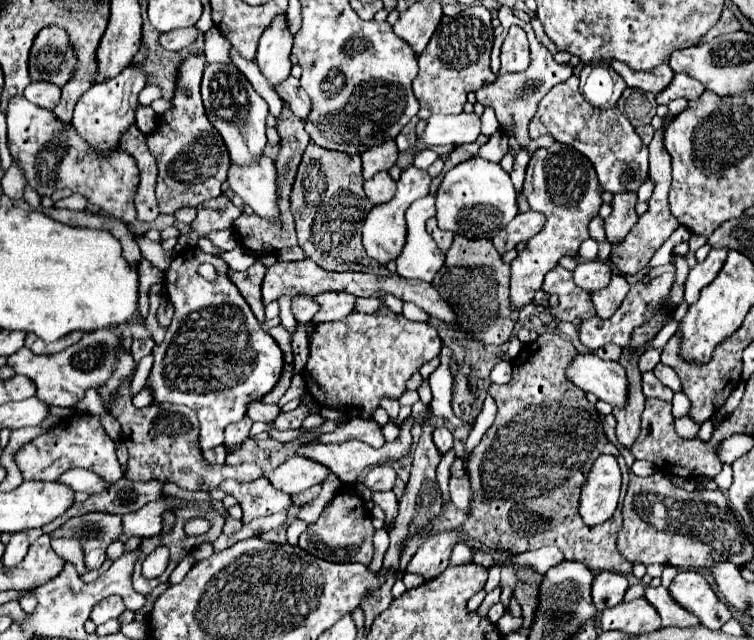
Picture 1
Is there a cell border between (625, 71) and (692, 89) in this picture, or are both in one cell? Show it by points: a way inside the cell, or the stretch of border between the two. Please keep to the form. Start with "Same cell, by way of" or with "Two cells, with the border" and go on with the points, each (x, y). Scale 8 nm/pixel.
Two cells, with the border (655, 95), (660, 95), (660, 92), (663, 92), (666, 88), (668, 88), (668, 86), (672, 83), (675, 74)

